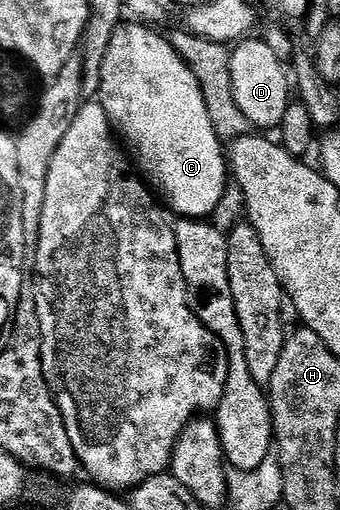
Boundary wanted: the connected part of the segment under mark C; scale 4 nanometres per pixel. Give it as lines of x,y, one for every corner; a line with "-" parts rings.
142,22
119,24
111,35
103,55
103,64
99,67
97,100
103,105
105,114
111,119
112,129
125,145
134,167
141,173
152,193
168,209
171,207
176,217
202,220
210,217
210,212
223,200
227,180
229,184
229,160
225,155
225,144
223,148
215,133
215,124
211,121
203,88
198,78
191,73
192,65
183,60
170,45
168,37
159,32
162,31

